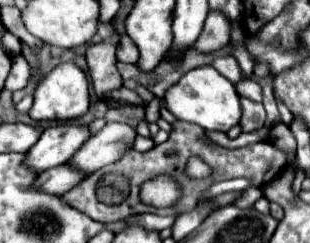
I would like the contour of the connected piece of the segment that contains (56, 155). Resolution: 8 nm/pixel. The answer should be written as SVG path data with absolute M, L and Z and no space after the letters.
M59 124L47 128L37 144L27 152L25 164L37 172L65 164L89 140L89 126Z

